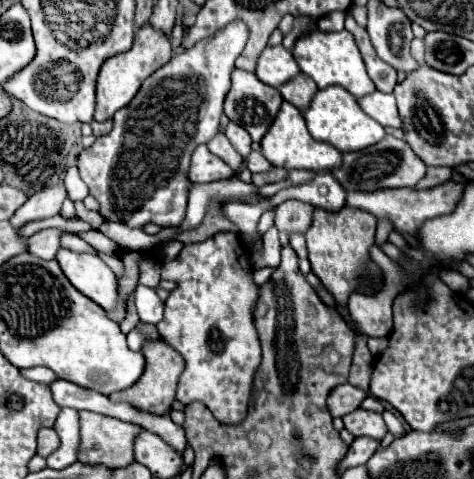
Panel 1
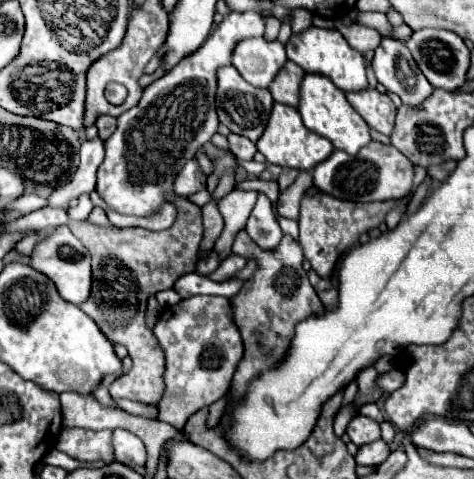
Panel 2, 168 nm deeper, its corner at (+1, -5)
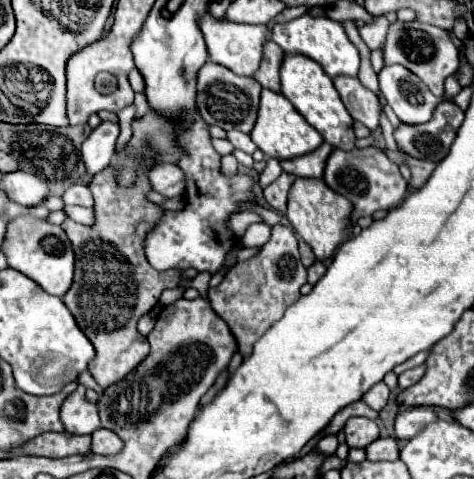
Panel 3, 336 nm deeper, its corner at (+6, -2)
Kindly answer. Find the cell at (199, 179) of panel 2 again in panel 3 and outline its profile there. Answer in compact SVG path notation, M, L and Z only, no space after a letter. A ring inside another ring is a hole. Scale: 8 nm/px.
M160 164L148 172L148 180L154 192L162 194L164 198L174 198L184 194L184 174L178 170L176 164Z

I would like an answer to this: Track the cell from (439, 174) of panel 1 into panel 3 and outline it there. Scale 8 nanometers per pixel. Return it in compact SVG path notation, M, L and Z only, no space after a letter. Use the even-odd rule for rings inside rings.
M296 178L290 192L288 192L288 212L286 218L292 222L300 238L304 238L318 260L330 258L336 248L346 240L350 232L350 212L352 204L342 194L334 192L326 186L324 180L316 178Z

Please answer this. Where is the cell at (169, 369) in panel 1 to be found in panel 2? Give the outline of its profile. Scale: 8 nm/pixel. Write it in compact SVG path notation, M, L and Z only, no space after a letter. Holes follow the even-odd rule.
M169 195L179 209L177 221L167 231L147 231L147 229L103 229L95 227L87 221L73 221L69 229L83 245L89 249L93 257L93 291L87 303L81 309L99 325L99 329L113 341L127 347L133 367L127 375L115 379L109 387L111 397L115 399L131 399L145 405L155 405L163 399L165 383L165 355L155 339L153 331L145 325L145 307L147 297L171 289L179 275L195 271L197 263L197 247L203 237L203 211L199 205L189 199Z

